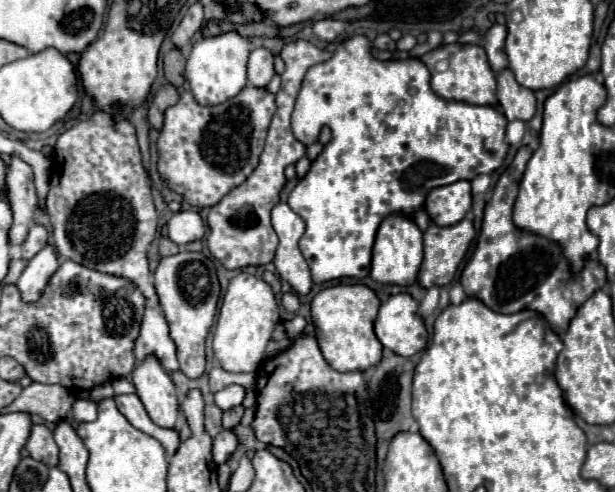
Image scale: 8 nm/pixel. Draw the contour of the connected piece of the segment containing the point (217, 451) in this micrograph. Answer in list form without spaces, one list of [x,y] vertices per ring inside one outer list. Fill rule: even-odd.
[[[222,431],[214,437],[214,447],[212,447],[212,457],[214,461],[220,465],[220,463],[226,463],[226,459],[236,451],[238,447],[238,437],[232,433],[232,431]]]

